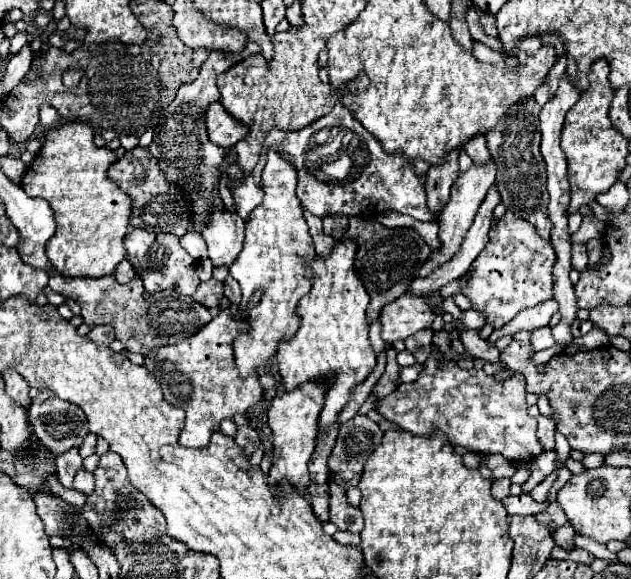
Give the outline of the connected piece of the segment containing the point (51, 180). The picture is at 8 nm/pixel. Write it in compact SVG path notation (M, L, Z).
M71 122L45 134L43 148L23 176L25 194L47 200L55 212L57 232L47 244L47 256L61 276L111 276L125 258L123 238L129 226L131 200L107 178L107 168L115 160L111 150L93 144L93 126Z

